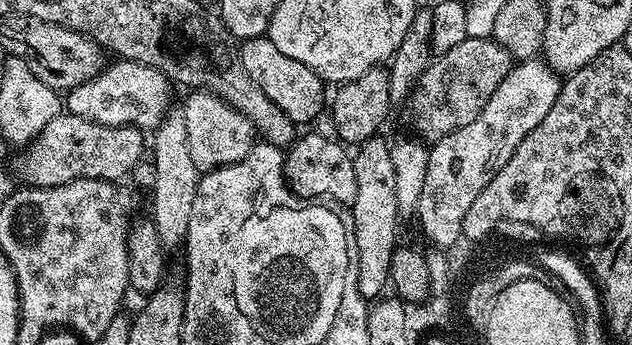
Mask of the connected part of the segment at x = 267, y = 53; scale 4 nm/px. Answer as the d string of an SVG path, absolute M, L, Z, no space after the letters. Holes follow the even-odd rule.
M267 37L258 39L246 39L239 44L238 54L246 73L250 73L253 81L298 125L304 125L311 119L320 115L324 107L324 83L317 72L307 67L302 61L294 61L294 57L288 57L274 45L274 41ZM321 79L321 80L320 80Z

